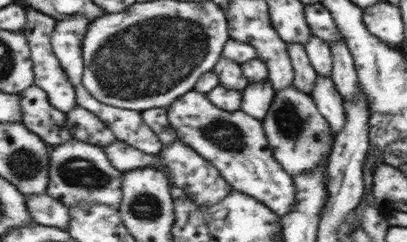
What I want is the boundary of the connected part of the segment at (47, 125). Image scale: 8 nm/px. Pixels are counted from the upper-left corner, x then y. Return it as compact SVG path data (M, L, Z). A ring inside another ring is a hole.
M35 84L21 92L23 125L47 145L59 145L73 136L66 126L66 113L49 102L48 94Z

